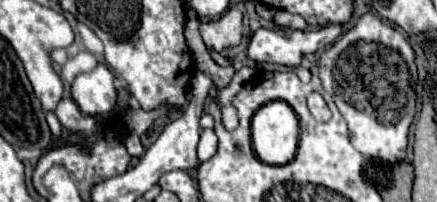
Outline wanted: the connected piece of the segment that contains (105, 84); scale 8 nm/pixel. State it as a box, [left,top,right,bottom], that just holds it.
[72,64,118,116]

